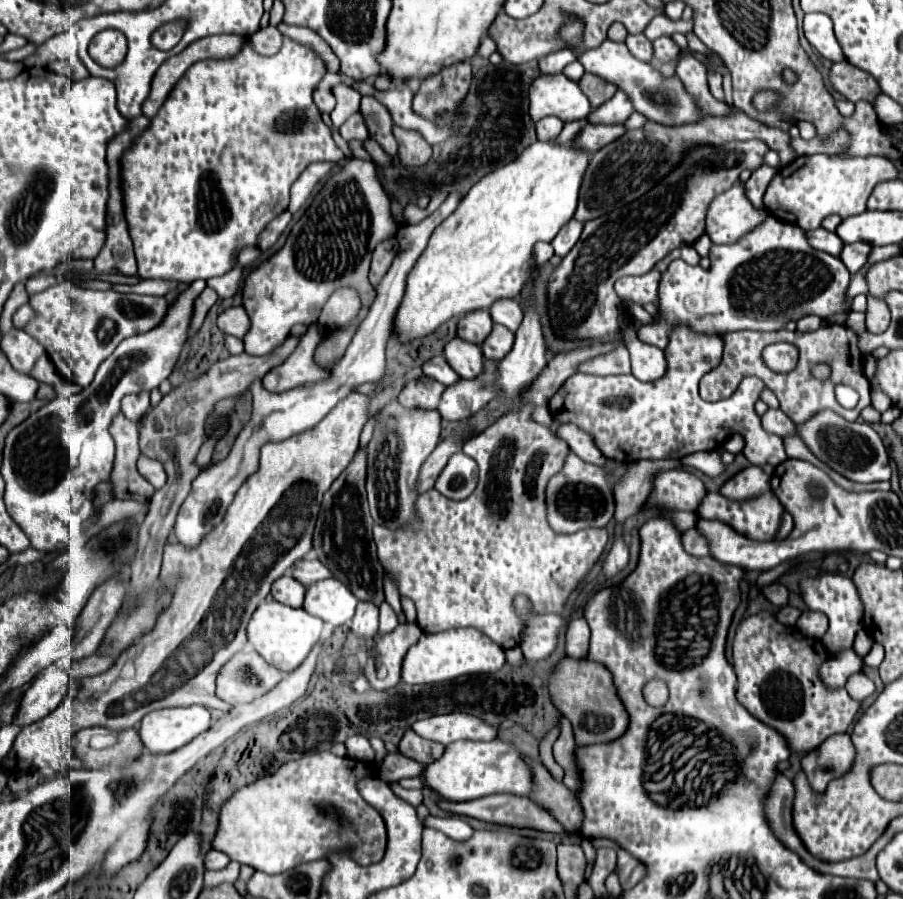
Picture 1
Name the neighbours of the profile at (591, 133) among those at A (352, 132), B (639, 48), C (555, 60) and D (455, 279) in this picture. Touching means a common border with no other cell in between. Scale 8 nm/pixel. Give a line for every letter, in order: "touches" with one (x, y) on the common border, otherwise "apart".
A: apart
B: apart
C: apart
D: touches (581, 149)

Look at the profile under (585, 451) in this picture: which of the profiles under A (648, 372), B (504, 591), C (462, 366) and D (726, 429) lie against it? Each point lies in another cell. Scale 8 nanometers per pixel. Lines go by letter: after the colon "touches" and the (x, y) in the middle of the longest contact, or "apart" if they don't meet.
A: apart
B: touches (565, 441)
C: apart
D: touches (586, 432)

